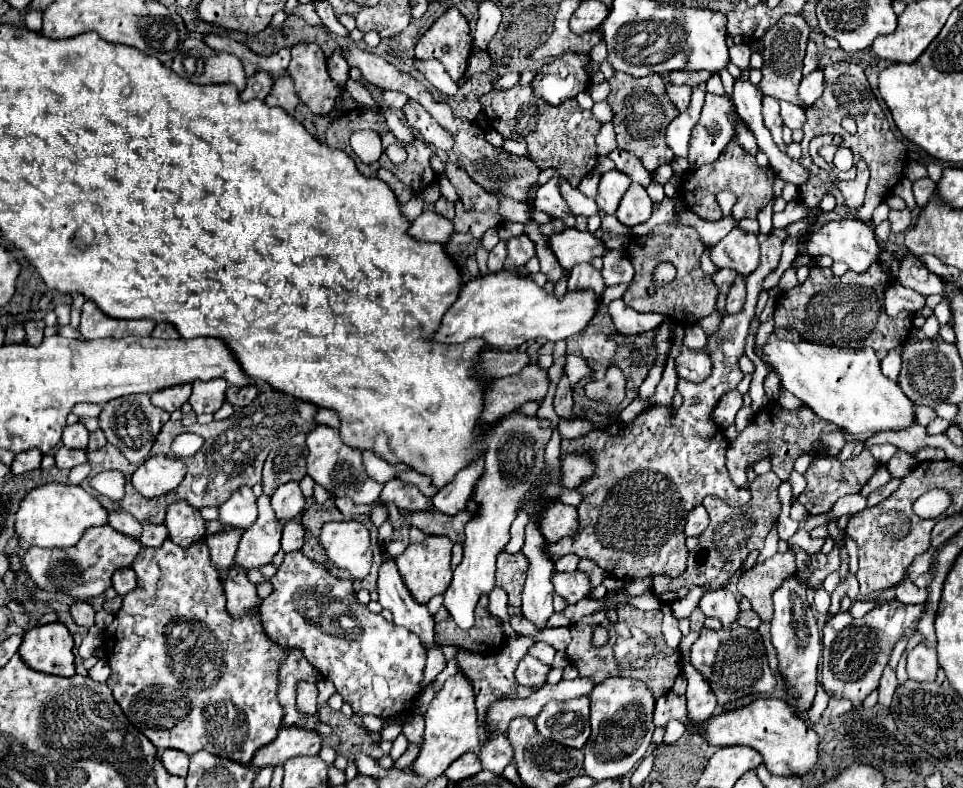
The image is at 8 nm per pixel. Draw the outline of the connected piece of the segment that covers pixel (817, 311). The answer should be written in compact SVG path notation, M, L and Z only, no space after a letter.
M879 260L873 262L865 274L847 272L845 278L833 276L831 268L811 268L809 278L803 284L783 292L777 300L775 328L795 328L807 342L817 344L839 344L853 348L869 346L877 352L877 358L883 360L889 350L907 340L913 328L913 316L909 312L901 312L895 318L885 314L885 288L893 282L893 274L883 268Z

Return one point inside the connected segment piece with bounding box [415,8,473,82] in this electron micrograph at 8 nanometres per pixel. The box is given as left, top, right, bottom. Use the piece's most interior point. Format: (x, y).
(451, 30)

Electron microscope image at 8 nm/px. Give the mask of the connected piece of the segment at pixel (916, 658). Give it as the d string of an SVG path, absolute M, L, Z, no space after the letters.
M915 646L909 652L907 658L907 672L911 680L919 680L919 682L933 682L935 674L937 674L939 662L937 662L937 654L935 648L929 646Z

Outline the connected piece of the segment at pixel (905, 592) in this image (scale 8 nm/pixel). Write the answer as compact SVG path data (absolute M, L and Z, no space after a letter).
M911 580L901 582L901 586L895 586L896 599L899 602L917 602L923 604L927 600L927 590L925 588L917 588Z

